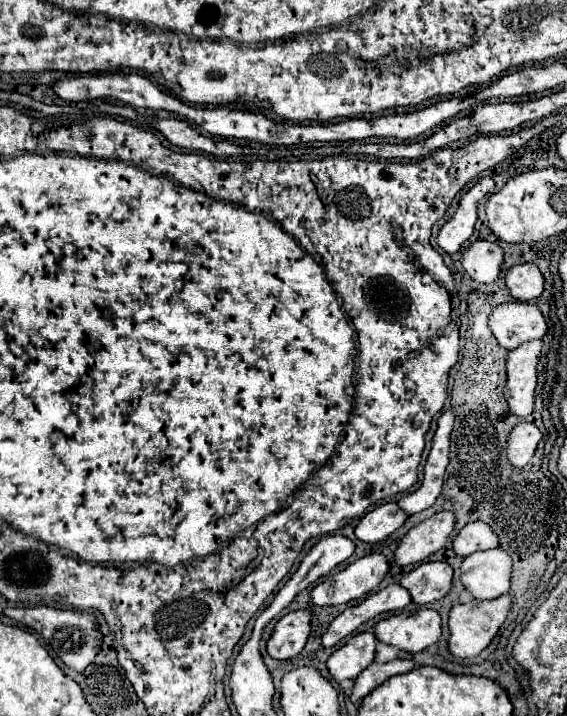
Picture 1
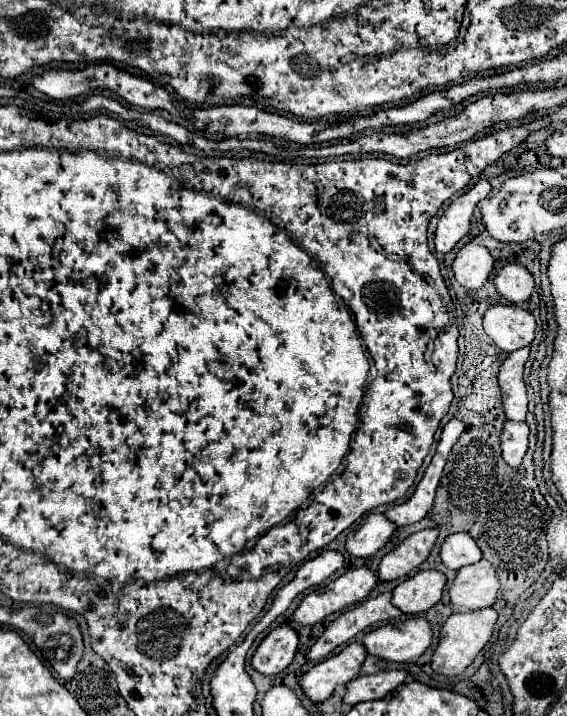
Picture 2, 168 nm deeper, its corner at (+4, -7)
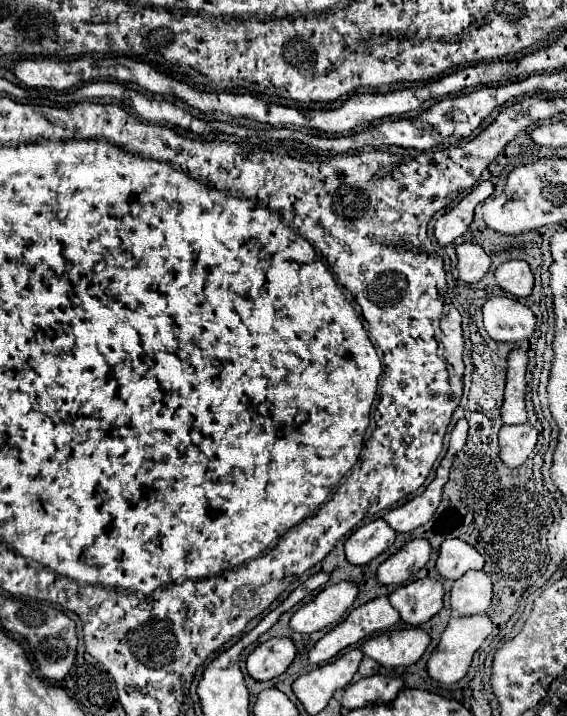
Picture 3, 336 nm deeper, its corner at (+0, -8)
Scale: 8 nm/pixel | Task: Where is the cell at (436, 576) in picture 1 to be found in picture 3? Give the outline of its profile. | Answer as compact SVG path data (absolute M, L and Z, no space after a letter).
M422 578L396 588L388 598L406 624L428 622L442 610L444 586L440 580Z

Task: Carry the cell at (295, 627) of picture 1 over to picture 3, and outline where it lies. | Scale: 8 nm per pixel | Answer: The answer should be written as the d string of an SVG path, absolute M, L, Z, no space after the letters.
M272 638L254 648L248 656L246 668L254 680L272 680L280 676L294 660L296 646L292 638Z

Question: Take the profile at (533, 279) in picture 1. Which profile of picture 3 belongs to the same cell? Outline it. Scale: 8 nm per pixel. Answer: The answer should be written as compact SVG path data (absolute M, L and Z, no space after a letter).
M510 260L496 268L496 282L498 286L514 298L526 298L532 292L534 276L530 266L522 260Z

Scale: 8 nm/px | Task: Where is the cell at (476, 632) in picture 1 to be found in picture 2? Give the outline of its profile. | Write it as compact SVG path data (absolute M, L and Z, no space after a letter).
M492 607L450 615L440 629L440 641L432 653L432 669L440 675L446 675L446 677L460 675L474 661L474 657L482 651L482 647L488 643L496 619L498 619L498 615Z

